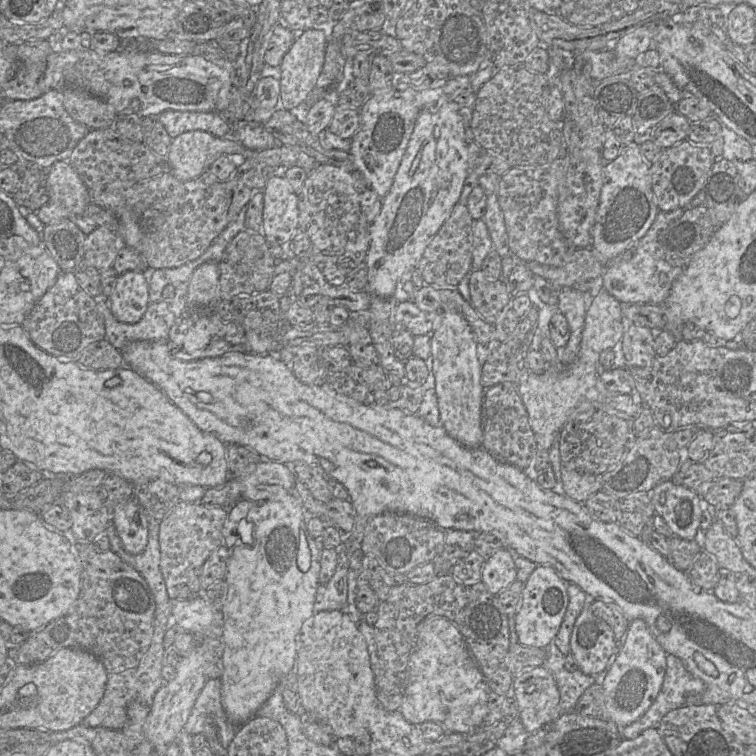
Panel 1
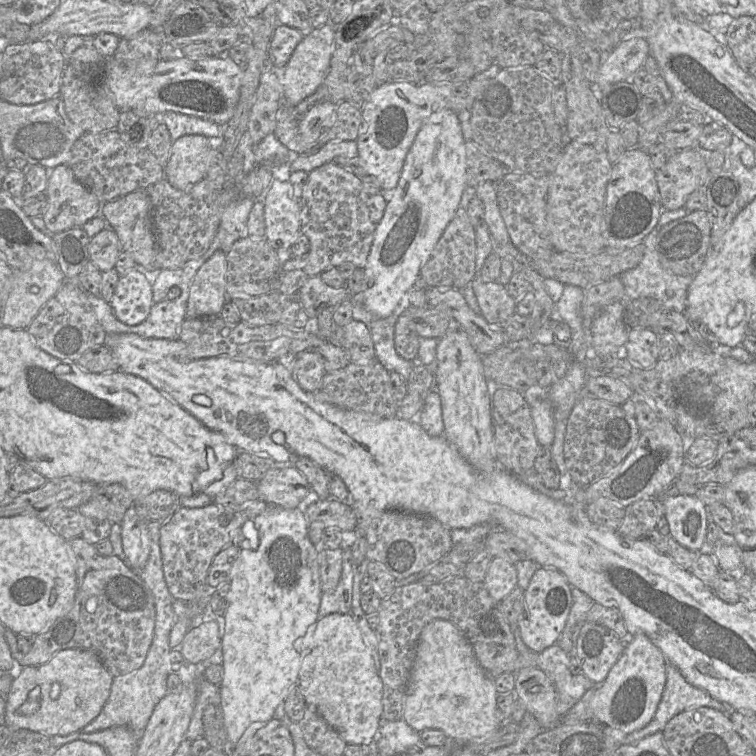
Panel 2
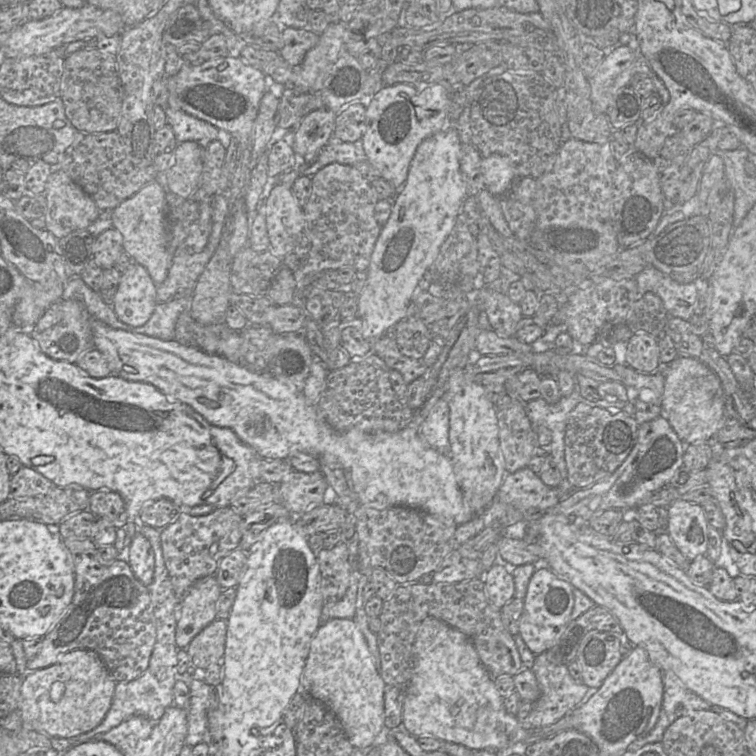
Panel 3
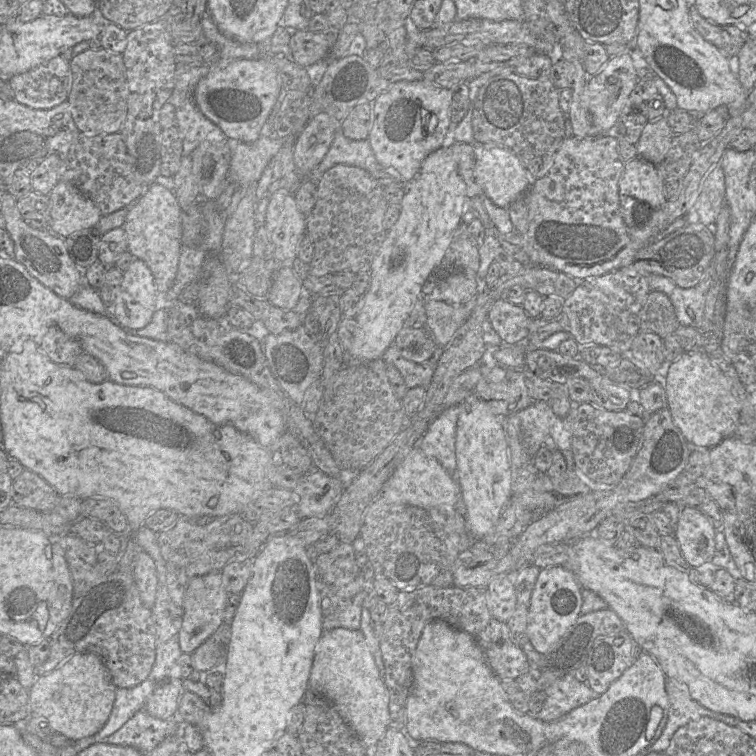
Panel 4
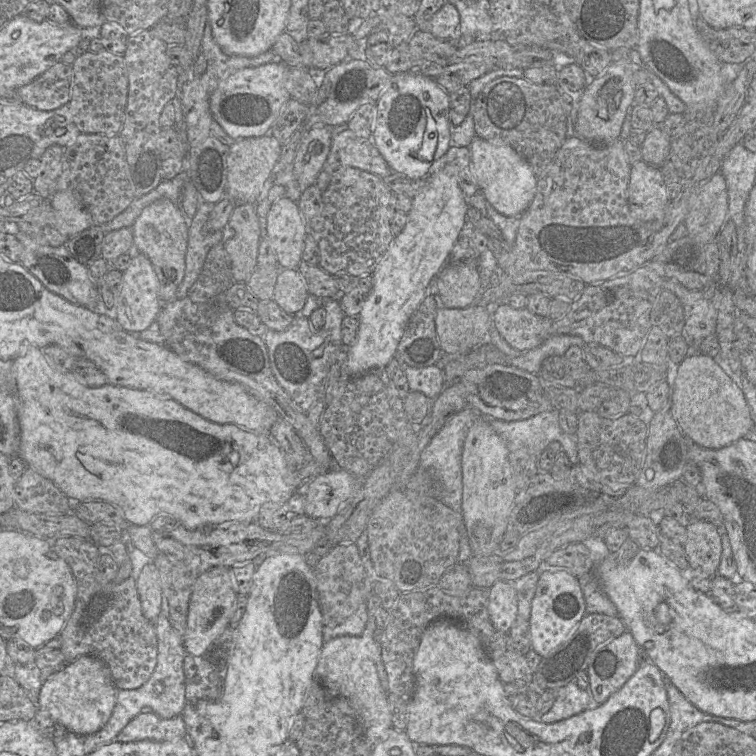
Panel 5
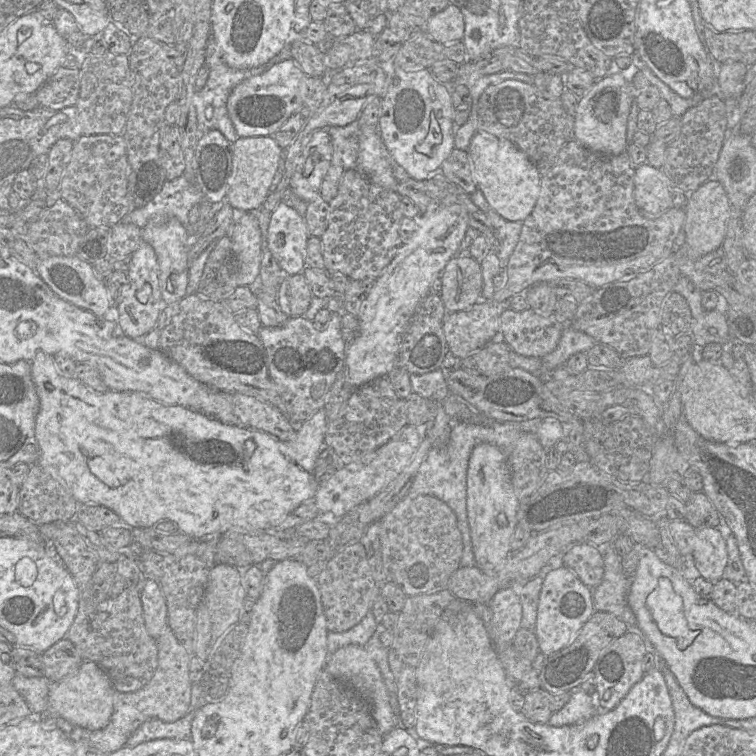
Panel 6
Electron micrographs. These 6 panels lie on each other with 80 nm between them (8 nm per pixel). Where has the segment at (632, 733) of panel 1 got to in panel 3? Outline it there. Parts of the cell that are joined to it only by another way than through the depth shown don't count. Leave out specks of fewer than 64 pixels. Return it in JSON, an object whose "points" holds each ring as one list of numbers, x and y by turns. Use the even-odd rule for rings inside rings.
{"points":[[663,671,663,701,659,717,654,728,645,736,636,739,629,750,637,750,647,743,662,742,665,730,677,718,692,711,708,710,718,713,724,719,735,723,744,729,748,719,740,717,735,713,711,704,687,689,672,671]]}

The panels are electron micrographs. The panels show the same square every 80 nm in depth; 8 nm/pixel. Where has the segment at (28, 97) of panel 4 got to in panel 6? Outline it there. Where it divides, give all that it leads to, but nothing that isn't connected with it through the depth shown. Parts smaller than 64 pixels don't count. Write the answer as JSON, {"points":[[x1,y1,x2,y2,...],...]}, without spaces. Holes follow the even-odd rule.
{"points":[[59,67,35,92,39,106,60,110,76,106,80,92,80,69]]}

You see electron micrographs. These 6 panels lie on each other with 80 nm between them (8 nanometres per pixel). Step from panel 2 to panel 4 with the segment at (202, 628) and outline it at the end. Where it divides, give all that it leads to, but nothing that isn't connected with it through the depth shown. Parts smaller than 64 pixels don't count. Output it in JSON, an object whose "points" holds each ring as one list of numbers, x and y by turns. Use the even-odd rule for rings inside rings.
{"points":[[222,623,217,630,191,654,193,666,198,671,209,670,226,660,231,638,231,628]]}

